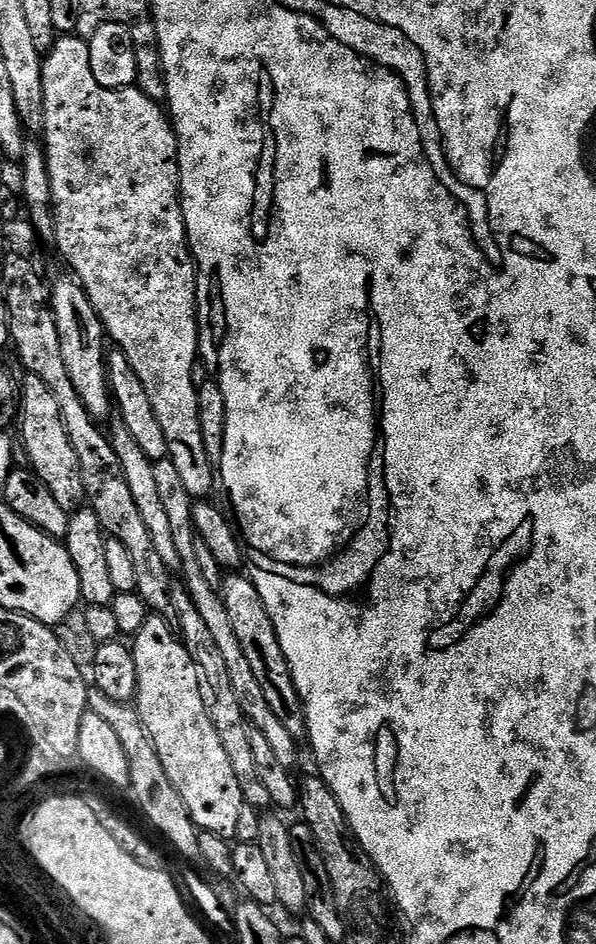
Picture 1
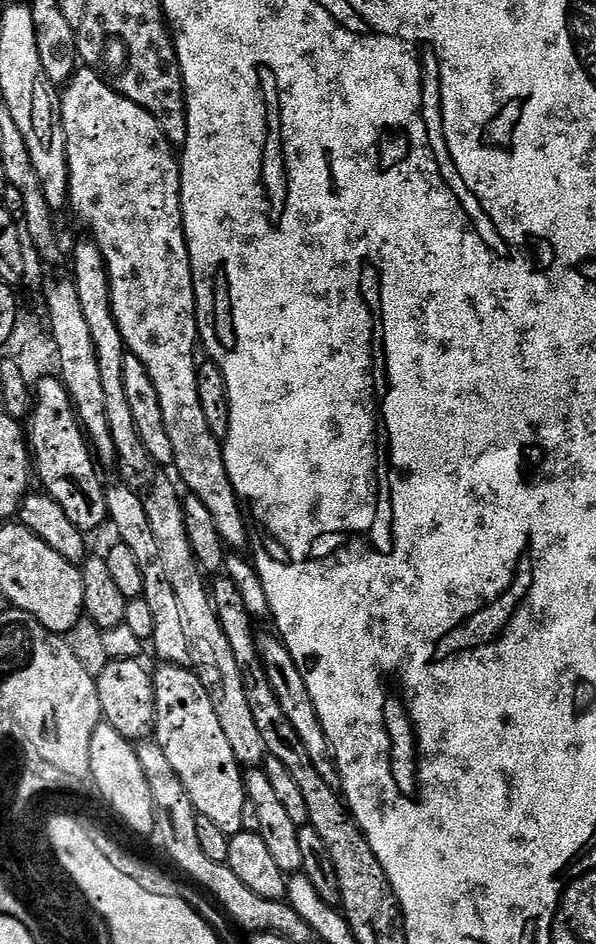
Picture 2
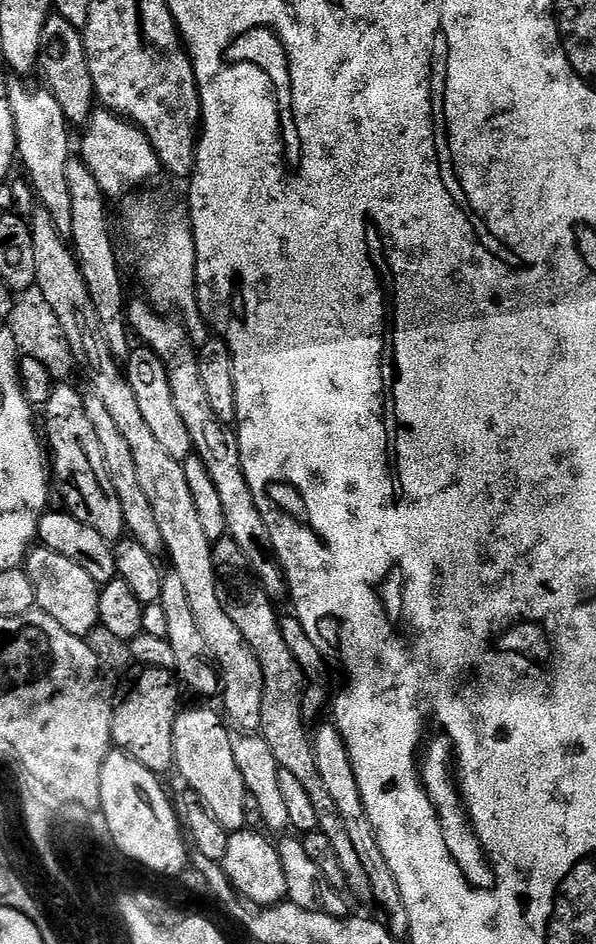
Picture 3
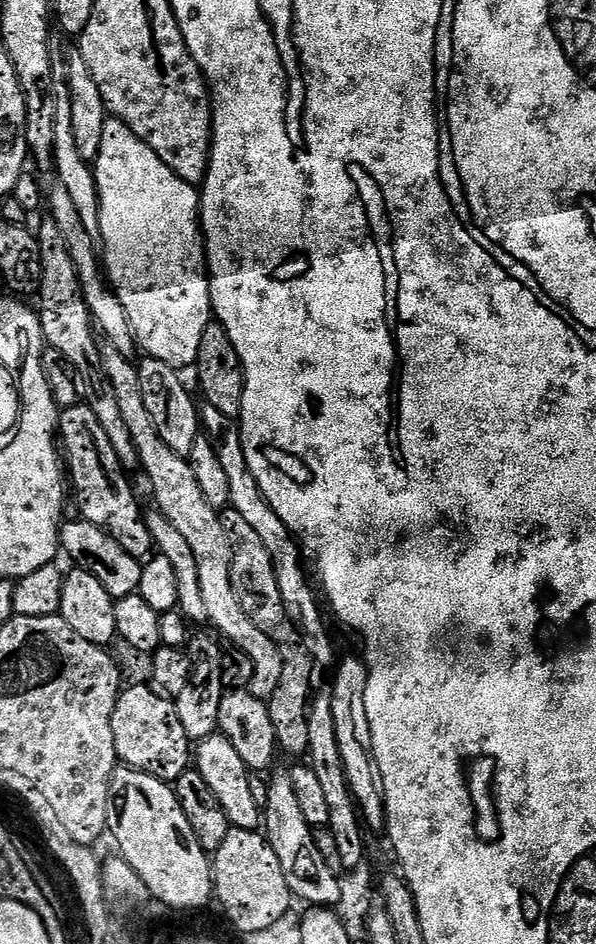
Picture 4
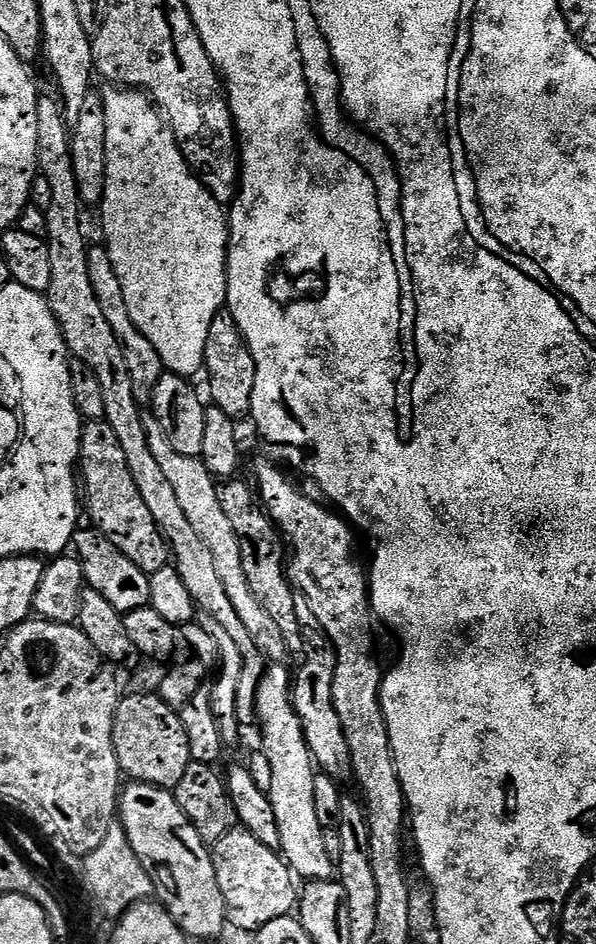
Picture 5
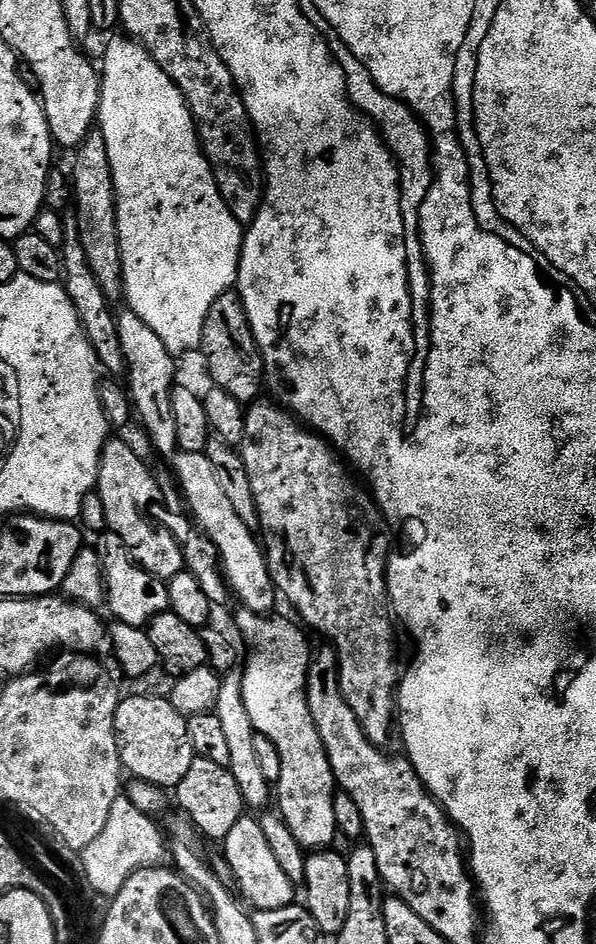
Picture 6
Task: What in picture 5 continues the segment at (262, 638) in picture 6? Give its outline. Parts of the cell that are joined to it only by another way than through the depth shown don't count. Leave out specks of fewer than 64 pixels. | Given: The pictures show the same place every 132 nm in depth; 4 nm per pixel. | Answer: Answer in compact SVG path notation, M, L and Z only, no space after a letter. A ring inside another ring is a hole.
M272 662L265 667L260 685L256 688L256 720L258 725L260 724L261 734L264 735L262 751L266 758L270 758L270 790L267 794L268 801L274 806L274 818L278 818L279 851L297 877L304 876L305 881L331 880L334 876L334 866L330 862L330 854L326 854L325 829L318 822L318 813L314 810L314 778L318 772L292 702L293 673L288 673L287 666L280 663L284 662Z

